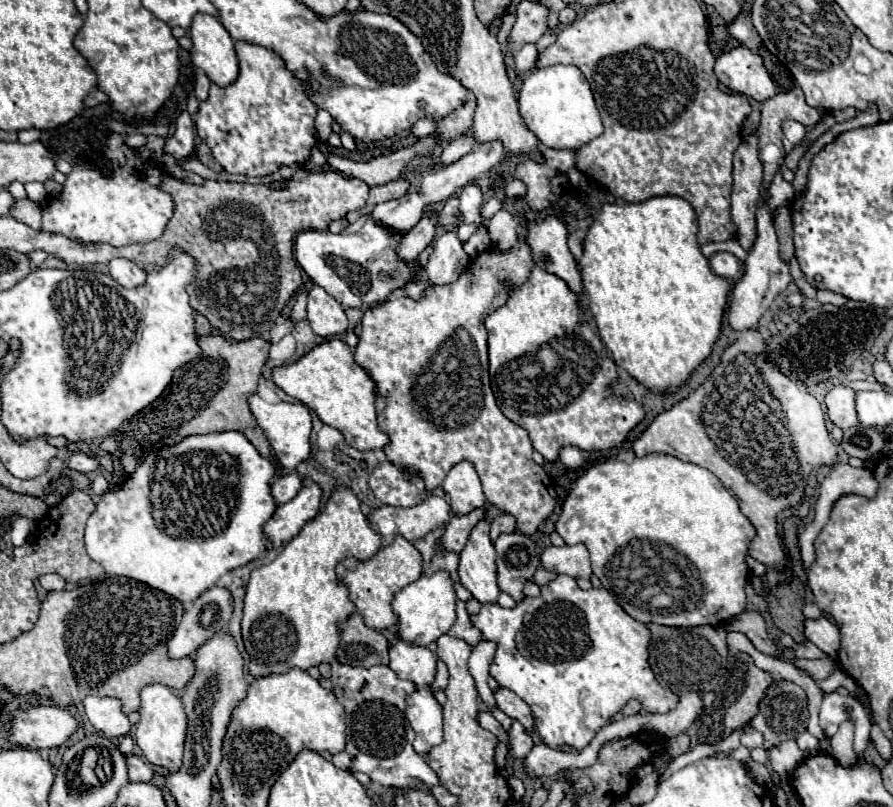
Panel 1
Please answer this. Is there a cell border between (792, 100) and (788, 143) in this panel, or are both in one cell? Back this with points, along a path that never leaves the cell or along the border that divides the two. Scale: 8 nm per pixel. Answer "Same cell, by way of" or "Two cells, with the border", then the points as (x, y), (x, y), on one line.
Two cells, with the border (780, 140), (782, 138), (783, 123), (788, 120), (795, 120), (799, 123), (802, 123), (809, 131)

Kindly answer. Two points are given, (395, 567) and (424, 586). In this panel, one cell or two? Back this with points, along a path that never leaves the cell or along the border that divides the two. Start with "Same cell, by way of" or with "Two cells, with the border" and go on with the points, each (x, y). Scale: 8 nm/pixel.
Two cells, with the border (397, 625), (398, 615), (392, 606), (395, 595), (401, 589), (407, 587), (407, 585), (417, 581), (424, 574)

